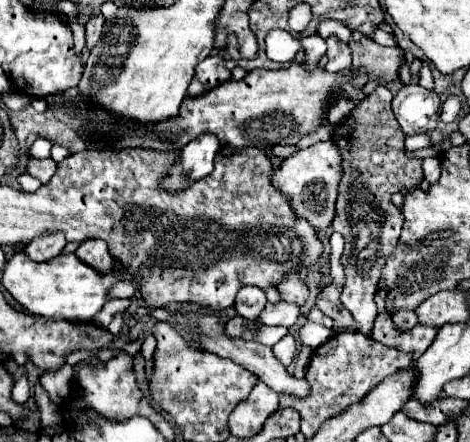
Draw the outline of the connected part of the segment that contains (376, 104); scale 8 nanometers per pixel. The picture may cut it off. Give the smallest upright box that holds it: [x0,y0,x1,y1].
[333,86,423,338]

